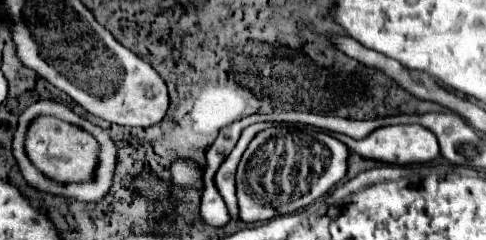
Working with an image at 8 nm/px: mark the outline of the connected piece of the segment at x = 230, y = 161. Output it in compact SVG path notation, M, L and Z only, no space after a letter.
M252 124L252 126L248 126L248 130L242 132L242 136L240 136L236 148L234 148L234 150L230 152L230 156L222 162L222 166L220 166L218 174L216 174L216 186L218 186L218 190L220 190L220 194L222 194L224 202L226 202L226 206L228 206L228 210L230 210L232 220L238 220L236 180L234 180L234 176L236 176L236 166L238 166L238 162L240 162L244 150L246 150L248 144L252 142L252 138L254 138L264 126L266 126L266 124Z

